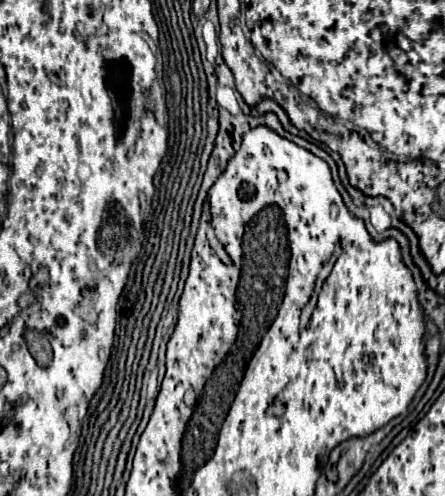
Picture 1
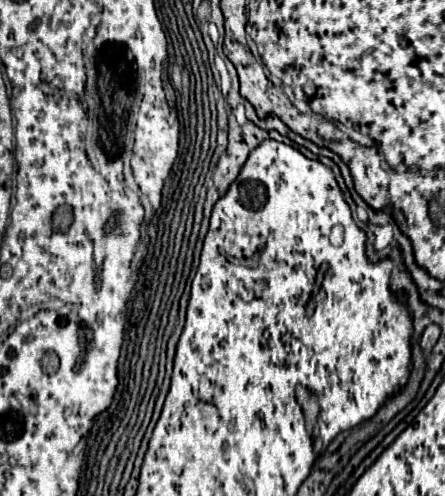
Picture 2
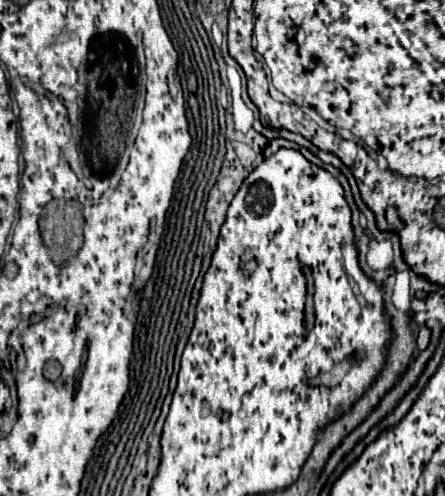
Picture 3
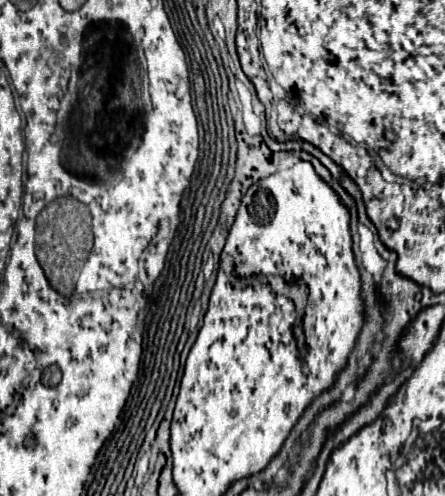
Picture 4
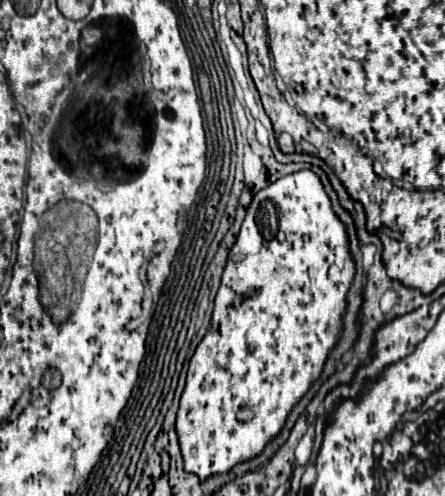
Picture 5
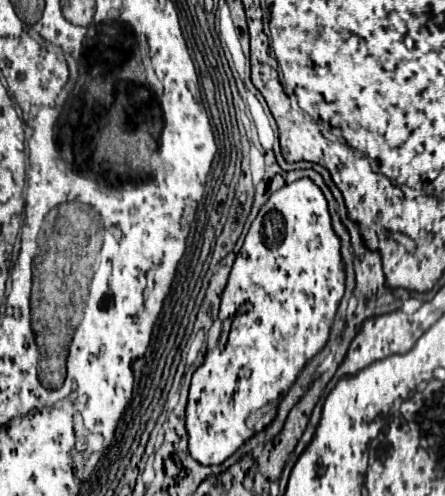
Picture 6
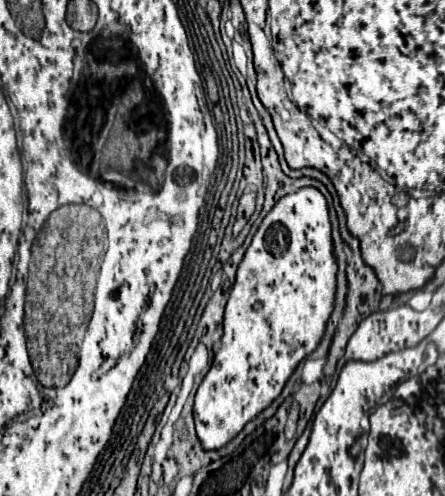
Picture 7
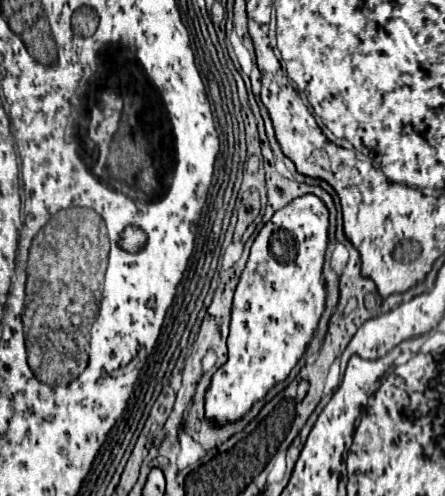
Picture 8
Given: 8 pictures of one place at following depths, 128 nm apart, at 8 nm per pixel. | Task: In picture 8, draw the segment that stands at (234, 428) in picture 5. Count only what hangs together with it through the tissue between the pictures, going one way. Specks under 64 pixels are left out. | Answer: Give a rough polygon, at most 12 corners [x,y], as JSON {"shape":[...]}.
{"shape":[[328,208],[258,232],[204,416],[240,420],[304,356],[326,304]]}

